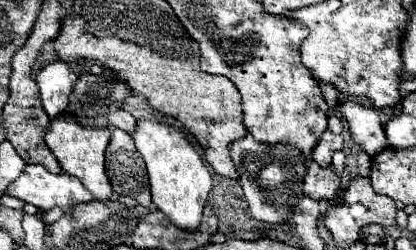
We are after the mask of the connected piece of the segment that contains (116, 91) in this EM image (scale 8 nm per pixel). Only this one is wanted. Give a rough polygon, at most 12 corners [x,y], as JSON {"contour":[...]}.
{"contour":[[80,73],[68,113],[106,127],[132,91],[118,75]]}

